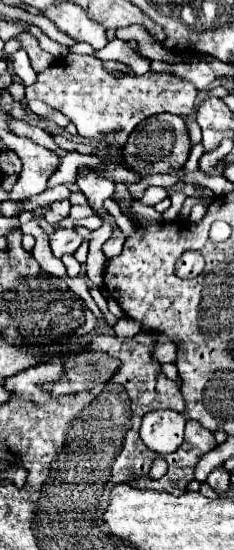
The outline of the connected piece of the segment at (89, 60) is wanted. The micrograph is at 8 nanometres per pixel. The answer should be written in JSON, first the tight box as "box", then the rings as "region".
{"box":[26,53,194,143],"region":[[[68,53],[60,67],[50,67],[38,73],[38,81],[26,89],[28,99],[40,99],[52,109],[64,113],[78,129],[78,135],[102,143],[102,135],[122,133],[130,135],[132,129],[154,113],[174,113],[188,117],[194,113],[194,85],[168,73],[144,73],[112,77],[100,59],[92,55]]]}

